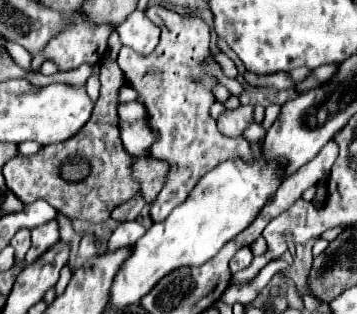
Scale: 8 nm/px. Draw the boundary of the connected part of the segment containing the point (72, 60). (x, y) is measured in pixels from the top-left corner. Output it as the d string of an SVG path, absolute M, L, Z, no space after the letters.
M77 18L59 36L55 36L41 54L33 56L33 70L39 70L41 60L53 60L61 70L75 70L81 64L99 64L105 58L111 30L113 26L93 26Z

